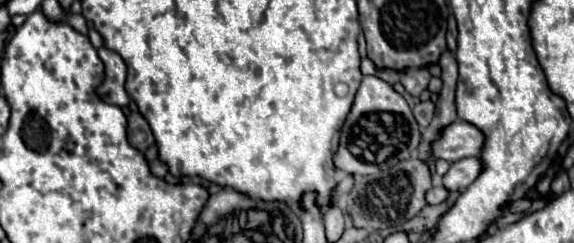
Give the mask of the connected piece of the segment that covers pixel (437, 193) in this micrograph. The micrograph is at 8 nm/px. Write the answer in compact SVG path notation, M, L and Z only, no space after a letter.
M435 185L435 187L427 193L427 201L429 201L431 205L443 203L443 201L447 201L447 197L449 197L449 191L447 191L443 185Z

